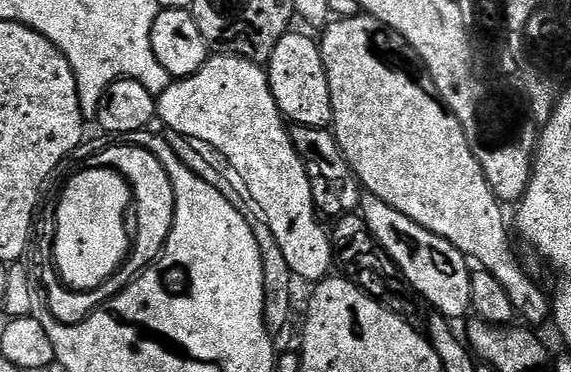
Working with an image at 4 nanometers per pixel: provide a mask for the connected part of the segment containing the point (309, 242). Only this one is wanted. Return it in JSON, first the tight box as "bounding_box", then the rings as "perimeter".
{"bounding_box":[156,55,335,283],"perimeter":[[[229,55],[207,56],[206,61],[200,67],[200,71],[196,71],[190,77],[179,77],[171,80],[170,86],[162,93],[157,94],[156,117],[159,122],[161,120],[163,121],[163,126],[165,126],[166,129],[180,131],[180,135],[188,135],[194,141],[203,141],[205,145],[210,146],[211,150],[213,150],[221,160],[226,162],[227,166],[232,170],[233,175],[239,176],[240,179],[243,180],[243,187],[250,197],[254,208],[262,214],[264,223],[268,225],[269,230],[272,231],[272,235],[276,237],[276,244],[280,247],[280,252],[284,255],[285,262],[288,263],[288,267],[291,268],[293,276],[297,278],[299,282],[302,280],[310,281],[309,283],[317,283],[331,276],[332,269],[330,269],[330,265],[333,266],[335,264],[332,237],[327,230],[325,233],[325,231],[318,226],[318,217],[314,214],[315,182],[312,180],[310,172],[306,169],[306,164],[302,162],[300,155],[296,151],[296,147],[292,143],[288,122],[286,118],[283,117],[281,111],[276,107],[276,99],[270,90],[270,80],[266,77],[265,68],[263,68],[261,64],[256,61],[249,61],[243,57],[231,57]]]}

